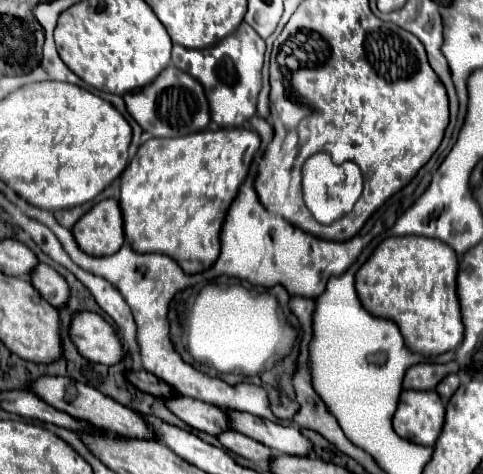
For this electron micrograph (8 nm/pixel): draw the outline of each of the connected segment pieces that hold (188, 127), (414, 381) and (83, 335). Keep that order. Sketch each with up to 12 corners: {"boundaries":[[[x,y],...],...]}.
{"boundaries":[[[174,65],[126,93],[136,123],[154,137],[202,131],[202,85]],[[418,363],[408,369],[404,389],[436,389],[458,363]],[[76,313],[70,335],[80,355],[116,365],[122,339],[98,313]]]}

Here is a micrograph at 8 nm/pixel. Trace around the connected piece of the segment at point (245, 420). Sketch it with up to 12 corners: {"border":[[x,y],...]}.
{"border":[[232,411],[232,429],[276,455],[310,455],[314,443],[294,425]]}

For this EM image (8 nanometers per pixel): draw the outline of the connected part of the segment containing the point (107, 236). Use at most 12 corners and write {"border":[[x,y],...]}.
{"border":[[116,199],[96,203],[72,229],[88,255],[124,245]]}

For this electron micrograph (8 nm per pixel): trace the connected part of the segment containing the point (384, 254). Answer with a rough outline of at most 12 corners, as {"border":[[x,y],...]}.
{"border":[[388,237],[356,273],[372,315],[412,351],[464,337],[458,255],[440,239]]}

